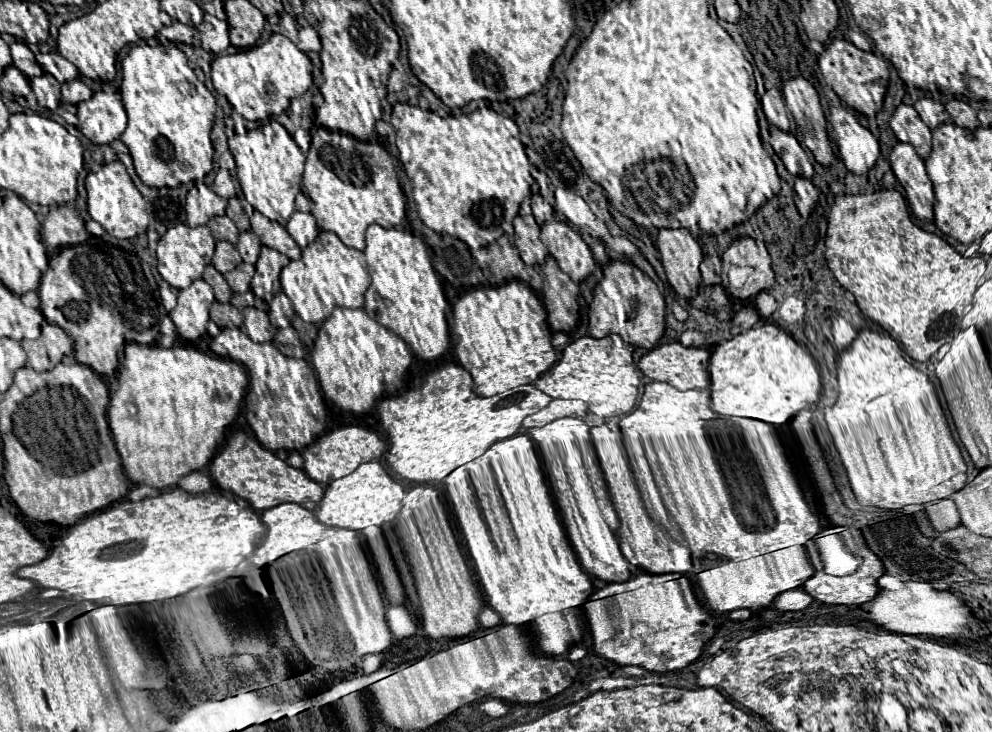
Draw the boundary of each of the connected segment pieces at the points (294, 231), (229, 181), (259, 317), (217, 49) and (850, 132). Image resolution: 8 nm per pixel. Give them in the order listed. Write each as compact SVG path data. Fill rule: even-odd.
M294 212L292 218L286 224L286 230L296 240L296 244L300 248L306 248L310 242L314 242L314 238L320 232L318 226L316 226L314 216L308 214L308 212Z
M218 170L216 178L214 178L214 192L218 192L218 196L222 196L226 200L234 197L244 198L240 184L228 170Z
M244 308L244 332L254 342L272 342L276 328L270 324L266 312L258 308Z
M204 14L202 24L198 26L200 38L202 38L202 48L212 54L220 54L230 46L228 40L228 24L224 20L218 20L216 16Z
M846 106L830 108L830 124L836 132L836 144L846 168L854 174L868 172L880 156L880 146L872 132Z

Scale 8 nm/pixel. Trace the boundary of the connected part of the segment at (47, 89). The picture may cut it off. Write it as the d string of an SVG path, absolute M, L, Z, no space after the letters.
M42 74L34 80L30 80L30 86L38 98L38 104L42 108L48 108L48 110L56 110L60 106L60 84L56 82L54 76L50 74Z

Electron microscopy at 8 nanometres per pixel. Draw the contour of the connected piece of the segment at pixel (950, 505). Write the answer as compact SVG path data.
M936 500L936 502L926 504L924 508L932 526L938 532L946 532L946 530L960 526L960 514L958 514L954 500Z

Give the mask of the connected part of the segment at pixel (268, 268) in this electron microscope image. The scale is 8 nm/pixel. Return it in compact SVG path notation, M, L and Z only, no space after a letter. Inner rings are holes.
M262 246L260 258L256 262L256 274L252 278L252 292L264 302L270 302L276 292L281 291L280 272L288 264L288 256Z

